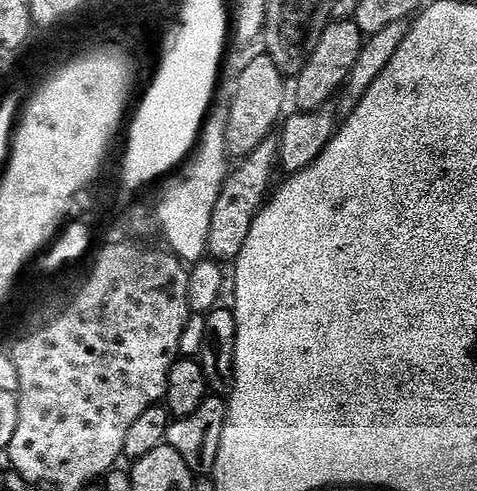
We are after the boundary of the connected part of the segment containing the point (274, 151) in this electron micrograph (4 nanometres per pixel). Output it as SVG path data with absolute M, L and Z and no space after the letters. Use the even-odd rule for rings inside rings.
M267 136L238 164L240 166L234 172L232 170L226 176L225 183L216 197L215 207L212 208L211 227L206 232L206 252L212 260L219 263L232 262L242 250L253 226L253 220L270 192L271 171L277 165L278 143L279 139L276 136Z

